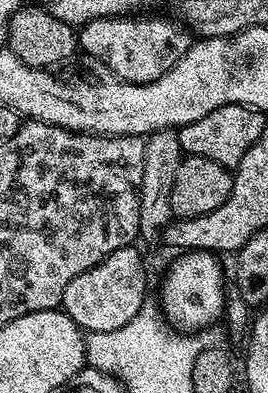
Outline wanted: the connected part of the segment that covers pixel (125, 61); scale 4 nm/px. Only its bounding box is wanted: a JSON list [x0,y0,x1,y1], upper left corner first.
[78,16,194,82]

